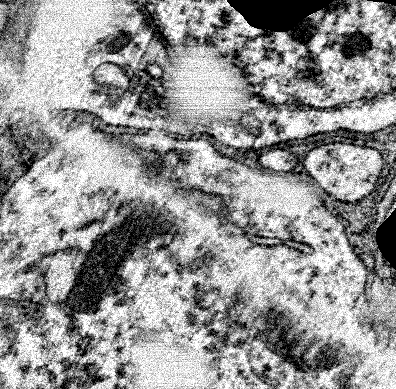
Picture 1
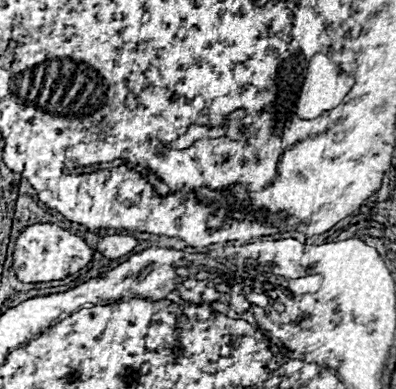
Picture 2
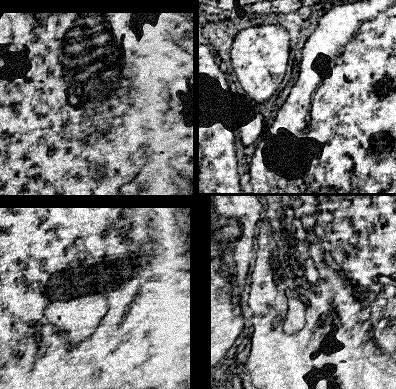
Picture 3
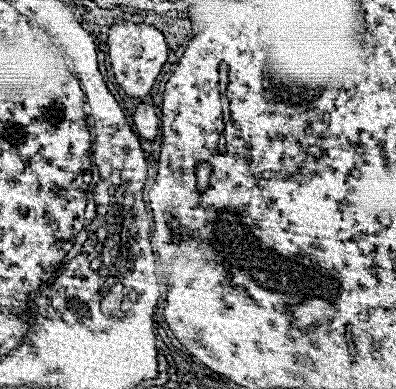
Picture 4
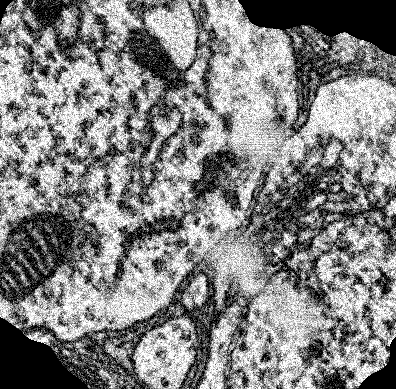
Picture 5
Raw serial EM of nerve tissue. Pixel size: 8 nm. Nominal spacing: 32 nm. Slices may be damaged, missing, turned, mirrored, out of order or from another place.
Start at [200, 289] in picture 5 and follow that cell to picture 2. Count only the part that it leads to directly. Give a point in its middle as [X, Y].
[114, 246]

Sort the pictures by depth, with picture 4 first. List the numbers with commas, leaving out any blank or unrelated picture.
4, 1, 3, 2, 5

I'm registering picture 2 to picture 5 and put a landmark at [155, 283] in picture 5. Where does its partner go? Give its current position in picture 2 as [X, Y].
[101, 206]

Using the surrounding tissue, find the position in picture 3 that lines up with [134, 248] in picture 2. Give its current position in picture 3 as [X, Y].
[252, 142]

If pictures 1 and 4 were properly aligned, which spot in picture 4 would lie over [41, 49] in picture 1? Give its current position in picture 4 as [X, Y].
[107, 378]

